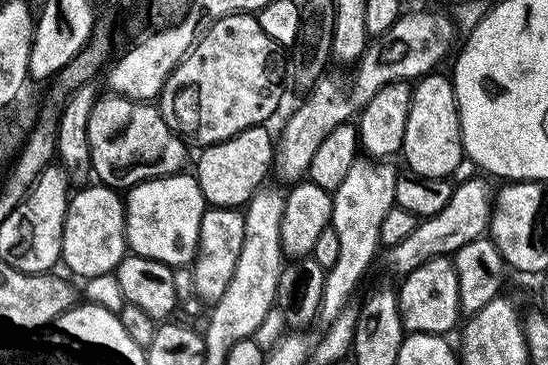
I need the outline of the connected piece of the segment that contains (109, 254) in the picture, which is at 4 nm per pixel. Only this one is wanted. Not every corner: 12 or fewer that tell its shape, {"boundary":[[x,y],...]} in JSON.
{"boundary":[[92,185],[72,196],[63,267],[112,276],[124,261],[125,201]]}

